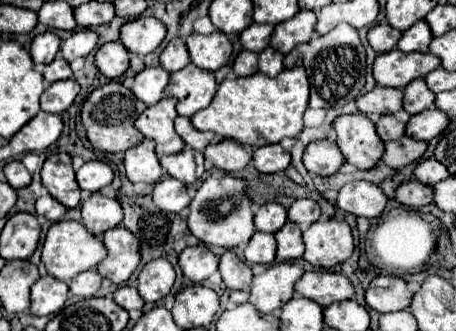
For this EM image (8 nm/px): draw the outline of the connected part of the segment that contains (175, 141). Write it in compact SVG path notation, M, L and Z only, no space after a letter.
M162 98L158 104L148 106L140 118L136 120L136 128L156 142L156 154L158 158L164 154L176 154L184 150L182 138L174 130L174 118L176 118L176 100L174 98Z

